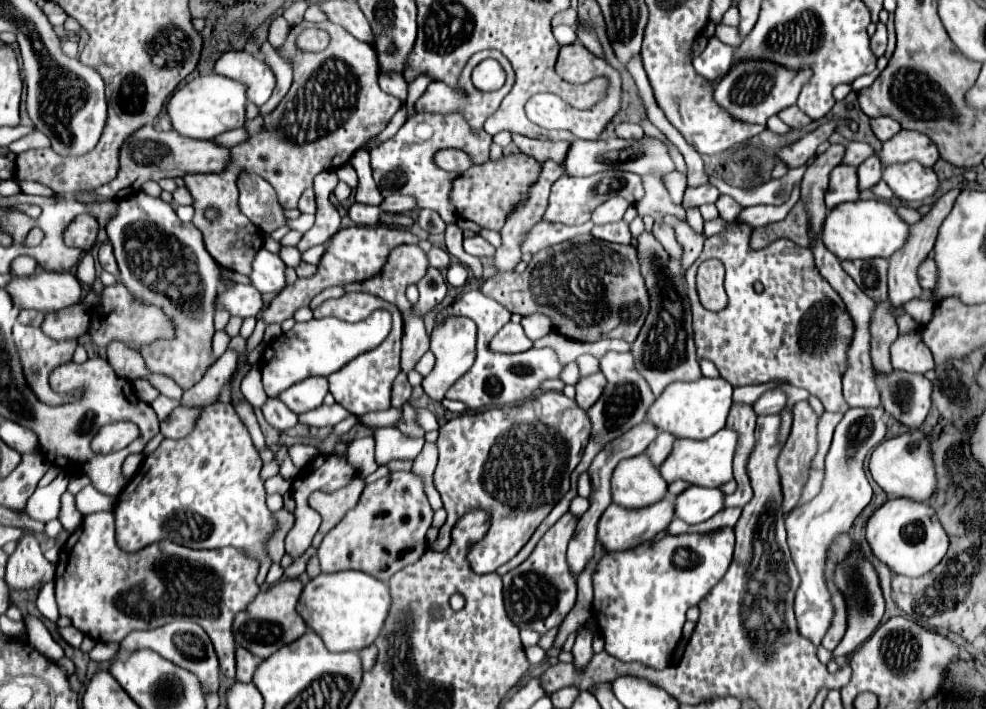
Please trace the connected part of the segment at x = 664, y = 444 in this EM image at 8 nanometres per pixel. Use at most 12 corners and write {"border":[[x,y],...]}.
{"border":[[659,433],[647,449],[653,465],[661,465],[673,449],[675,435]]}

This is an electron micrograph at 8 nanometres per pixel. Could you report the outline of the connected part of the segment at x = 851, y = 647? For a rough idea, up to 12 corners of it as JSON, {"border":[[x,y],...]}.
{"border":[[861,549],[837,563],[847,631],[827,664],[851,655],[879,627],[885,599],[879,573]]}

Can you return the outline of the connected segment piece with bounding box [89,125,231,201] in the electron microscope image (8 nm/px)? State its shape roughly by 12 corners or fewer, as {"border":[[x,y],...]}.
{"border":[[153,125],[123,145],[117,177],[89,195],[111,201],[147,181],[221,173],[231,147]]}

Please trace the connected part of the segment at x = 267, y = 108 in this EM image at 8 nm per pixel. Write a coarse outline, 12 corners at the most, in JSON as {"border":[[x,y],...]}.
{"border":[[269,43],[261,47],[265,63],[277,77],[277,87],[261,107],[261,115],[273,113],[291,87],[293,69]]}

